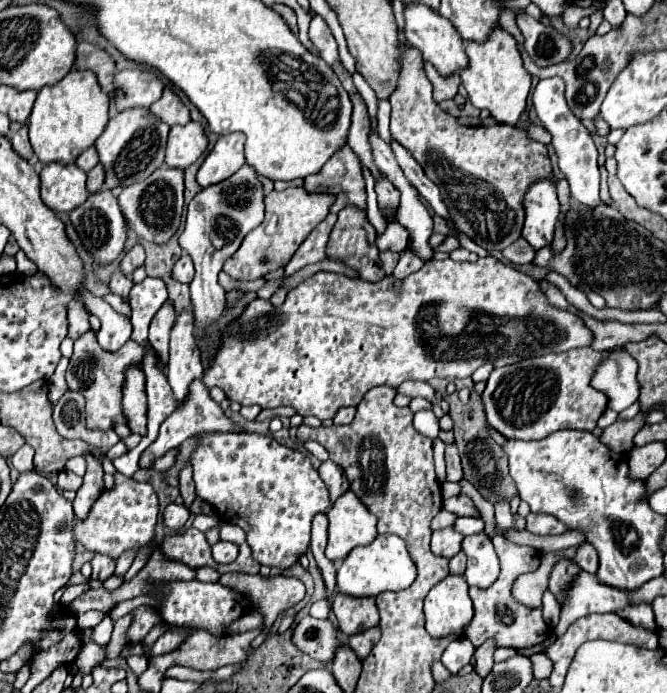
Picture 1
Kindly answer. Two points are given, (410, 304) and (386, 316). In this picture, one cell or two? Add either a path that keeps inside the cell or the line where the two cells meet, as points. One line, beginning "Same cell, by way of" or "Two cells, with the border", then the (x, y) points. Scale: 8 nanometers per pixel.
Same cell, by way of (401, 310)

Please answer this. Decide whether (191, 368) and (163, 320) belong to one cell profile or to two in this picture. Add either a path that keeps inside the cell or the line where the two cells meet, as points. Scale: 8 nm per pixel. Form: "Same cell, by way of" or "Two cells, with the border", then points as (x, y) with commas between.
Two cells, with the border (166, 364), (169, 359), (170, 331), (174, 326), (177, 317), (177, 312)

